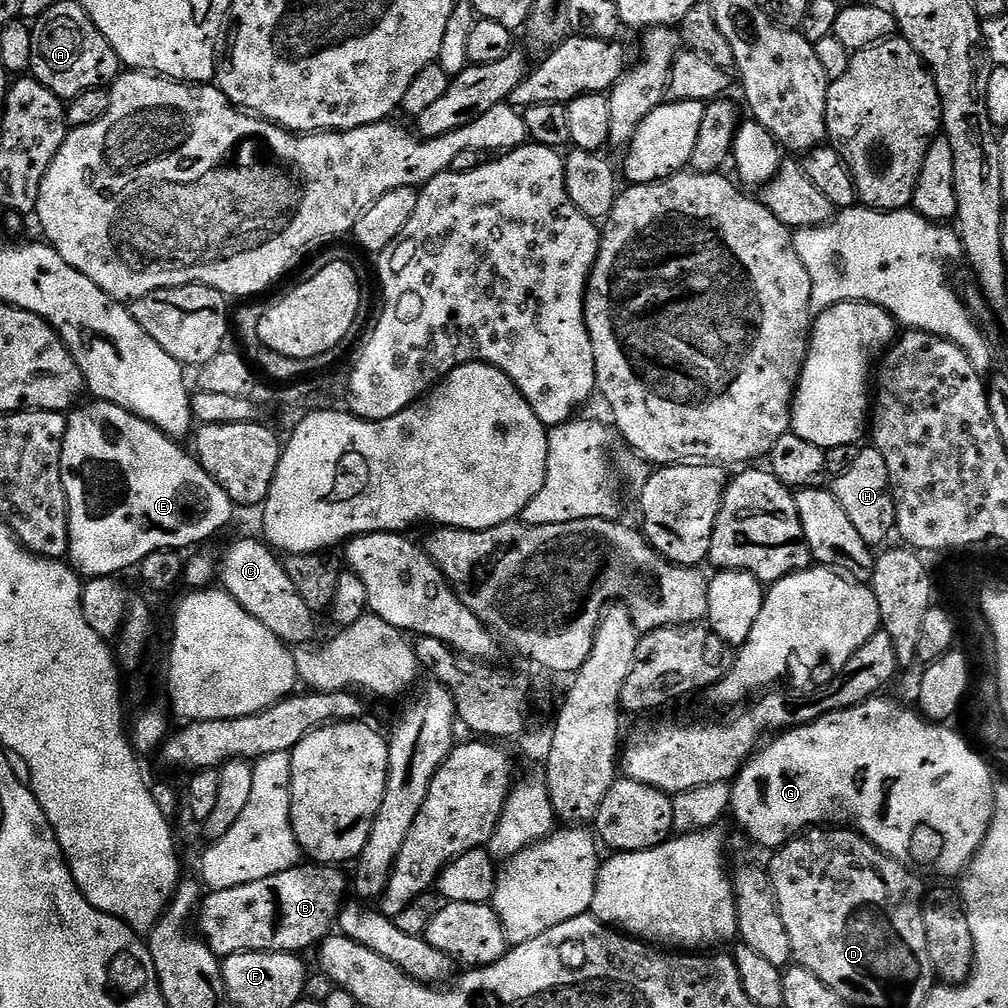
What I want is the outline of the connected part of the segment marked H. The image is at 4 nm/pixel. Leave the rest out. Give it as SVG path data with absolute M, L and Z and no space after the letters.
M871 446L860 448L858 458L850 462L850 466L841 476L831 481L830 490L842 502L842 510L854 522L858 534L869 546L883 545L888 535L893 535L896 527L896 507L890 490L890 470L886 470L886 458L878 454L878 450Z

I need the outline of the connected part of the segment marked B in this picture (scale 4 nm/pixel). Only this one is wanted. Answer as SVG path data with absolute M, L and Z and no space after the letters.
M304 862L262 882L225 892L209 891L201 899L195 931L217 958L243 952L304 954L307 948L323 944L337 927L340 909L346 903L344 895L350 892L349 877L347 880L340 872L332 866Z

